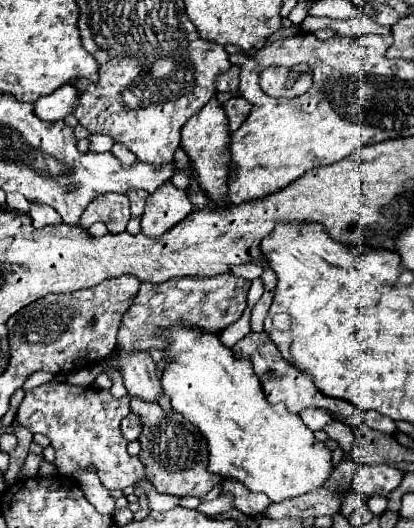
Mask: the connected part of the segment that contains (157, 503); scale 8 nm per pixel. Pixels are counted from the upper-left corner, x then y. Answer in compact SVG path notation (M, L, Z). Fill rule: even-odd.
M141 481L137 487L141 487L149 499L149 509L157 509L157 511L167 511L167 509L173 509L179 505L179 499L177 497L171 497L171 495L159 495L147 481Z

